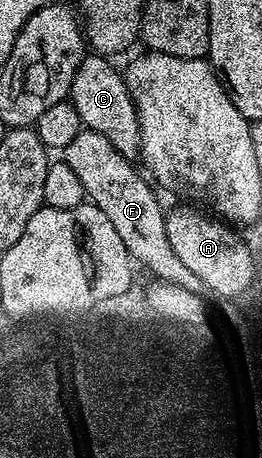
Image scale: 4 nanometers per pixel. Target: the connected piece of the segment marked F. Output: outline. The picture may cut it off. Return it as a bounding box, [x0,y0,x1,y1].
[62,129,205,293]

